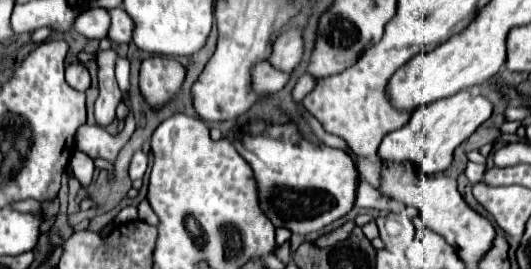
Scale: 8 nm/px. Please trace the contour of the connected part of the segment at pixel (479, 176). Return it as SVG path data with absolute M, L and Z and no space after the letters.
M469 162L467 168L465 168L465 176L471 184L479 184L483 180L483 174L485 174L485 164L475 164L475 162Z

